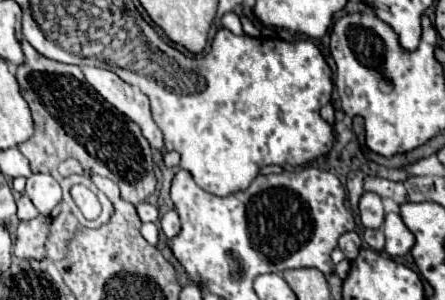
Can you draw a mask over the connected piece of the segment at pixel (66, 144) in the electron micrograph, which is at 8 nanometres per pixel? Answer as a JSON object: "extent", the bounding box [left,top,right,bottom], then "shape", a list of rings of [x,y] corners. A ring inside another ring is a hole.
{"extent":[16,40,156,206],"shape":[[[22,40],[22,50],[26,60],[16,68],[16,80],[34,118],[34,136],[18,144],[18,150],[28,158],[32,172],[58,176],[58,164],[74,158],[90,174],[112,178],[120,186],[124,200],[134,206],[144,202],[156,190],[156,176],[150,144],[138,124],[118,114],[118,110],[86,82],[78,66],[46,58],[26,40]]]}

